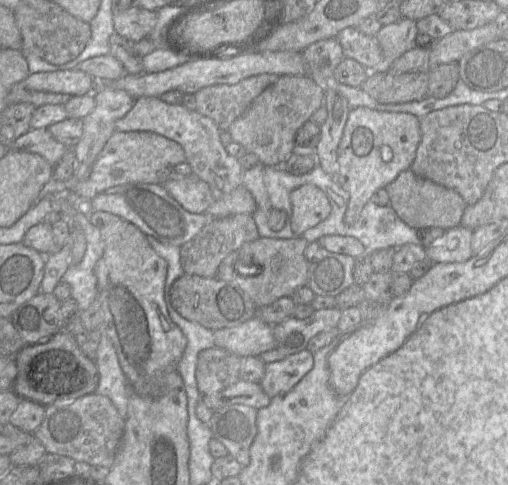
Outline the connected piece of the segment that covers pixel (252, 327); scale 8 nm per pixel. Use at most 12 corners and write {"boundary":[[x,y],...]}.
{"boundary":[[255,316],[215,330],[215,346],[258,357],[277,346],[272,326]]}

